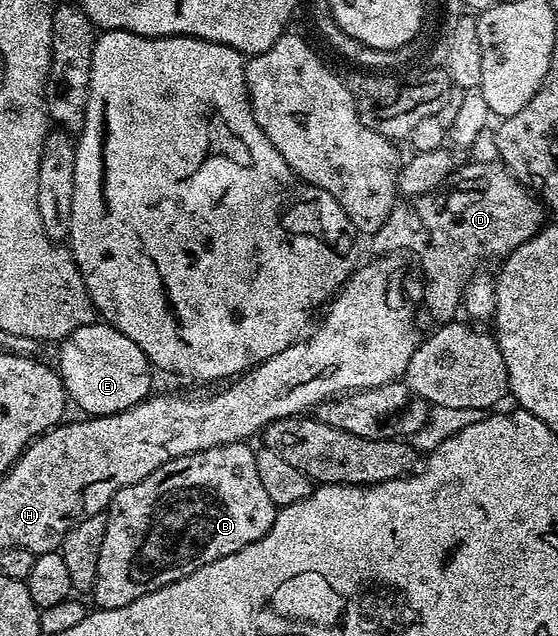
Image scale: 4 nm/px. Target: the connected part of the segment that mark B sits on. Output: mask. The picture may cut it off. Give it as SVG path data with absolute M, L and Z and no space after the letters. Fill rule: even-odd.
M247 442L222 444L209 450L185 454L165 462L141 482L117 490L105 509L107 525L101 558L97 558L97 578L93 589L95 604L100 608L120 608L137 602L161 586L169 586L205 566L257 542L273 526L276 506L261 486L257 475L256 449Z

